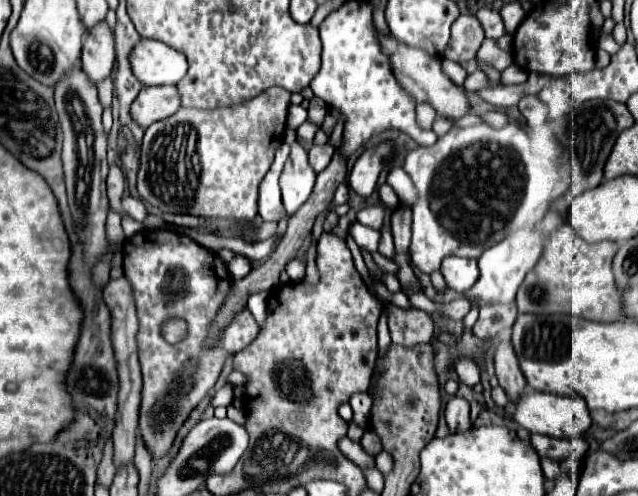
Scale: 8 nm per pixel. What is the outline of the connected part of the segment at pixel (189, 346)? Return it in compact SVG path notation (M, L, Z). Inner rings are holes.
M142 230L138 234L134 234L132 238L128 238L124 242L124 276L132 286L132 294L134 294L134 302L136 302L136 312L138 312L138 322L140 322L140 330L136 334L136 342L138 342L138 358L140 358L140 366L142 366L142 404L140 404L140 434L144 444L148 446L148 450L152 452L154 458L164 456L168 452L168 448L174 442L174 436L178 432L178 428L184 424L184 420L188 418L188 414L192 412L192 408L208 394L208 390L216 384L222 364L226 360L226 356L240 352L246 344L250 344L256 334L258 334L258 324L254 320L254 316L248 310L242 310L236 314L236 318L232 320L232 324L222 332L222 344L214 350L204 350L204 338L206 338L206 330L208 324L212 322L212 318L216 316L218 308L222 306L226 294L230 292L230 274L224 268L222 260L218 258L218 254L208 252L206 248L202 248L200 244L196 244L194 240L190 240L186 234L174 234L168 230ZM172 316L184 318L190 326L190 338L182 340L180 344L168 344L162 336L160 336L160 324Z

